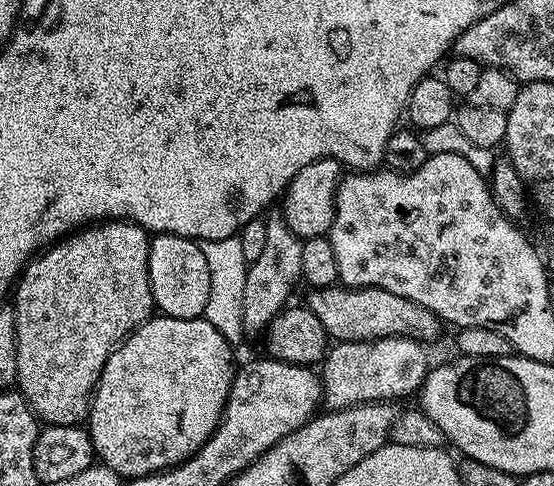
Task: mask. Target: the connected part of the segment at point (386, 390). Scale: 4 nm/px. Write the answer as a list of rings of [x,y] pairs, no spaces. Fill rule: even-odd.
[[[378,337],[375,341],[339,341],[329,346],[320,365],[327,410],[353,405],[390,403],[393,397],[417,394],[422,388],[432,361],[426,358],[427,346],[407,337]]]

